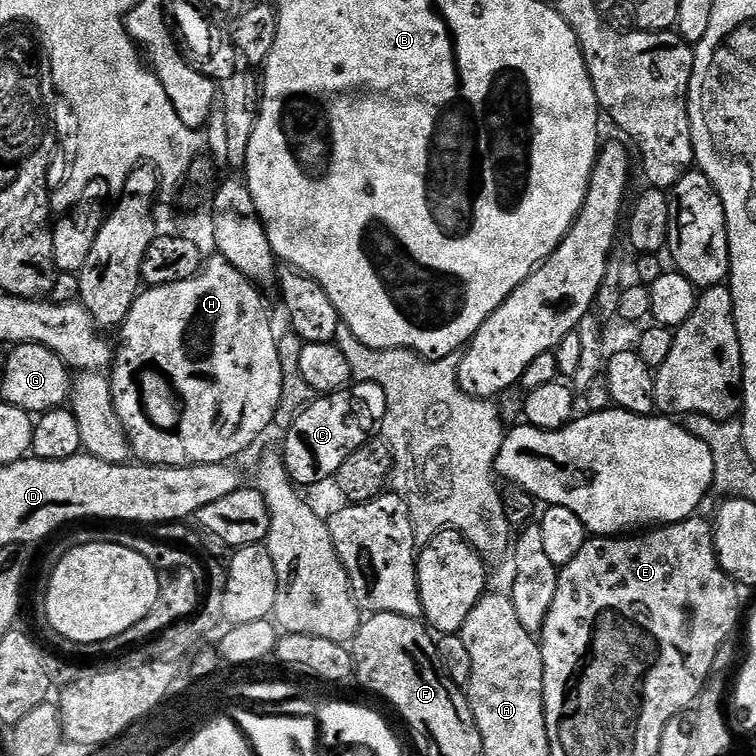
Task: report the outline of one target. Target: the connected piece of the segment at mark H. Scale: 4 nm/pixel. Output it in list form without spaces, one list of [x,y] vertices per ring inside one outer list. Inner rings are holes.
[[[212,254],[204,261],[204,267],[196,276],[182,282],[163,284],[157,288],[145,287],[130,306],[123,324],[118,329],[120,348],[115,349],[110,379],[112,382],[112,401],[118,418],[128,435],[128,445],[132,447],[132,456],[145,464],[161,464],[167,468],[185,468],[191,464],[222,464],[235,461],[239,452],[244,452],[264,431],[273,427],[275,411],[278,410],[279,398],[282,397],[282,367],[278,362],[278,332],[272,329],[268,321],[268,312],[264,309],[264,300],[260,297],[261,289],[248,280],[226,258]]]

